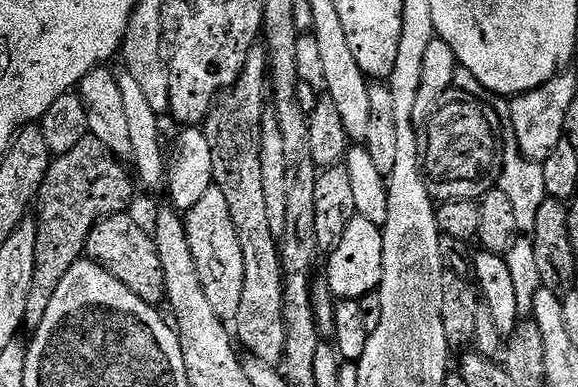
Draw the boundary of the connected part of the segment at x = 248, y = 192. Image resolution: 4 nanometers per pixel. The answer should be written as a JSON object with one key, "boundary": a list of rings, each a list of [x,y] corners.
{"boundary":[[[257,43],[245,59],[241,75],[212,105],[201,128],[209,139],[209,151],[213,151],[214,188],[221,190],[229,203],[229,219],[233,219],[237,240],[241,242],[241,255],[245,259],[245,288],[241,291],[241,308],[233,322],[233,333],[250,356],[278,366],[285,351],[283,264],[279,258],[279,242],[269,231],[259,150],[259,128],[268,91],[267,50]]]}

